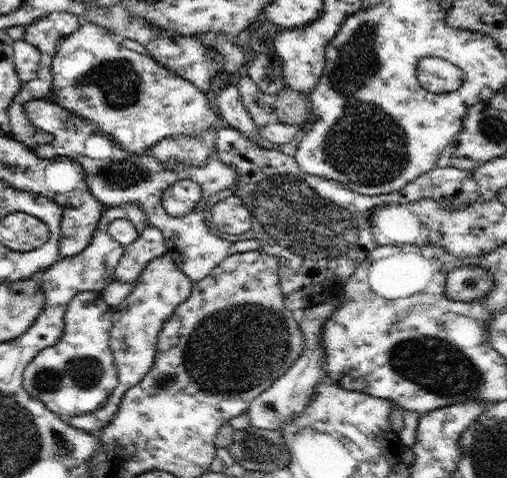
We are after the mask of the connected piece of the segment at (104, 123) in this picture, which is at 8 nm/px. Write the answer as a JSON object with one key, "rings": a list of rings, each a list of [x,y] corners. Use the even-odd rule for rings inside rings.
{"rings":[[[80,22],[80,26],[72,32],[70,36],[65,36],[60,39],[60,42],[57,44],[57,51],[55,52],[53,61],[51,62],[51,71],[53,85],[51,86],[51,95],[47,98],[47,101],[58,103],[68,112],[73,112],[80,117],[91,120],[94,124],[98,125],[98,128],[102,129],[104,133],[111,137],[114,144],[117,144],[122,150],[125,150],[128,153],[135,152],[136,154],[143,154],[150,147],[157,144],[157,142],[170,136],[174,136],[175,134],[199,134],[199,132],[205,132],[205,130],[211,130],[211,128],[215,128],[215,126],[221,126],[224,124],[224,119],[214,112],[206,94],[202,92],[199,87],[194,86],[193,82],[182,78],[173,70],[159,65],[152,56],[144,55],[124,47],[120,44],[119,39],[110,32],[110,30],[106,27],[98,26],[98,24],[94,24],[93,22]]]}

